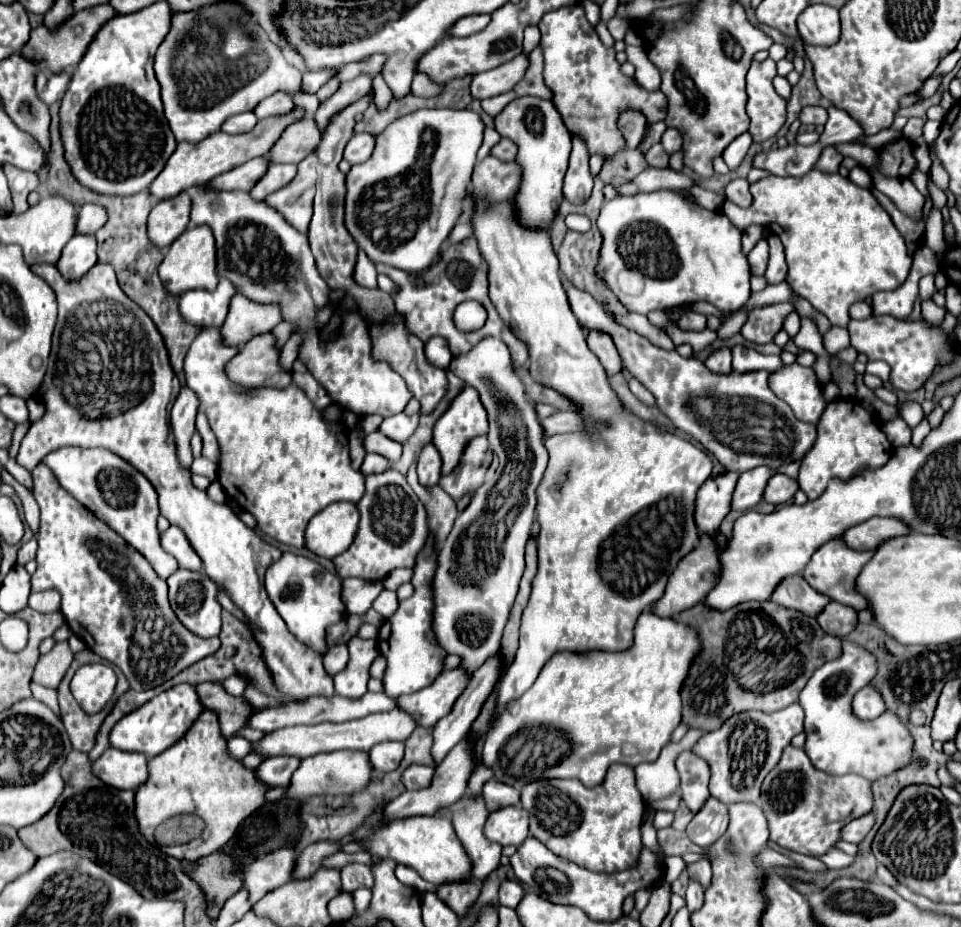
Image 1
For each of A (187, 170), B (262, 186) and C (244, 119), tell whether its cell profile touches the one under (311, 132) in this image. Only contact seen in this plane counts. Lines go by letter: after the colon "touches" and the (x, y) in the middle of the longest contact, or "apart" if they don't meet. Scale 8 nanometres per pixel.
A: touches (282, 132)
B: touches (282, 163)
C: apart

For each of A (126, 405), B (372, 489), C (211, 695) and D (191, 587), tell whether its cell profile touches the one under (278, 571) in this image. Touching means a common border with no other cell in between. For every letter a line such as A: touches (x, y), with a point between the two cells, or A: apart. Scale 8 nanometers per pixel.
A: touches (279, 613)
B: touches (338, 574)
C: apart
D: apart

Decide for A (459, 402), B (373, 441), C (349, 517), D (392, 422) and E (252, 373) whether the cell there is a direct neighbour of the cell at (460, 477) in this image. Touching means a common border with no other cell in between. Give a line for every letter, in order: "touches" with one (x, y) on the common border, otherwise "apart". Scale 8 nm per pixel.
A: touches (462, 452)
B: apart
C: apart
D: apart
E: apart

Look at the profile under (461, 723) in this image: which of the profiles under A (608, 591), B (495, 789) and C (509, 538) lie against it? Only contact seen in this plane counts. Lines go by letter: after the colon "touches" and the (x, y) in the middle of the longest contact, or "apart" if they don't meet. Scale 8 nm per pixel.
A: touches (501, 679)
B: apart
C: touches (486, 659)

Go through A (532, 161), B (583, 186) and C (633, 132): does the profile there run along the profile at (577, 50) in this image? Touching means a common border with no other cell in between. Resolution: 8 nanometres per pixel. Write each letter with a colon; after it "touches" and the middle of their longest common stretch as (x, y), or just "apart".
A: touches (561, 117)
B: touches (583, 142)
C: touches (619, 125)

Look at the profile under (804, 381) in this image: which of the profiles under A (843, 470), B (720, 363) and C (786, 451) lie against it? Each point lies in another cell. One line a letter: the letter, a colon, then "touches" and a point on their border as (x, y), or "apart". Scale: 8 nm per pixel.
A: touches (822, 414)
B: apart
C: touches (787, 403)

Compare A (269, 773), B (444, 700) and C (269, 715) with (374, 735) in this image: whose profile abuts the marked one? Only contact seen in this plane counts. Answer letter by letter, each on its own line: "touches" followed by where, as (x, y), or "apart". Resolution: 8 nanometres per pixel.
A: touches (285, 754)
B: touches (410, 715)
C: touches (332, 722)

